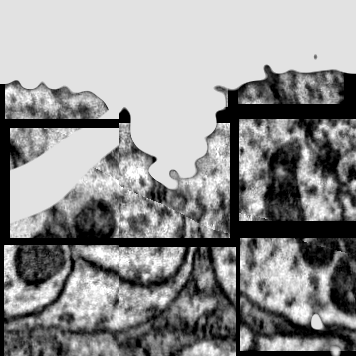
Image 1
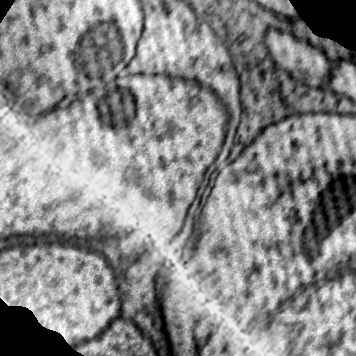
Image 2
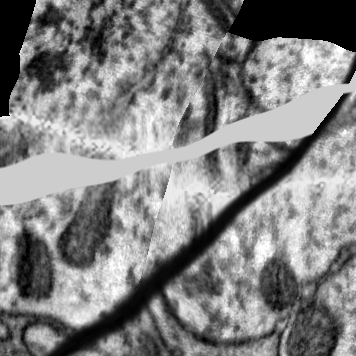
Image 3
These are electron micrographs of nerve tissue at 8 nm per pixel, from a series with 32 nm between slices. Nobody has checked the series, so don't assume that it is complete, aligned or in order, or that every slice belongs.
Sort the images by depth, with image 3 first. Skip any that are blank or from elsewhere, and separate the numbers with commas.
3, 1, 2

